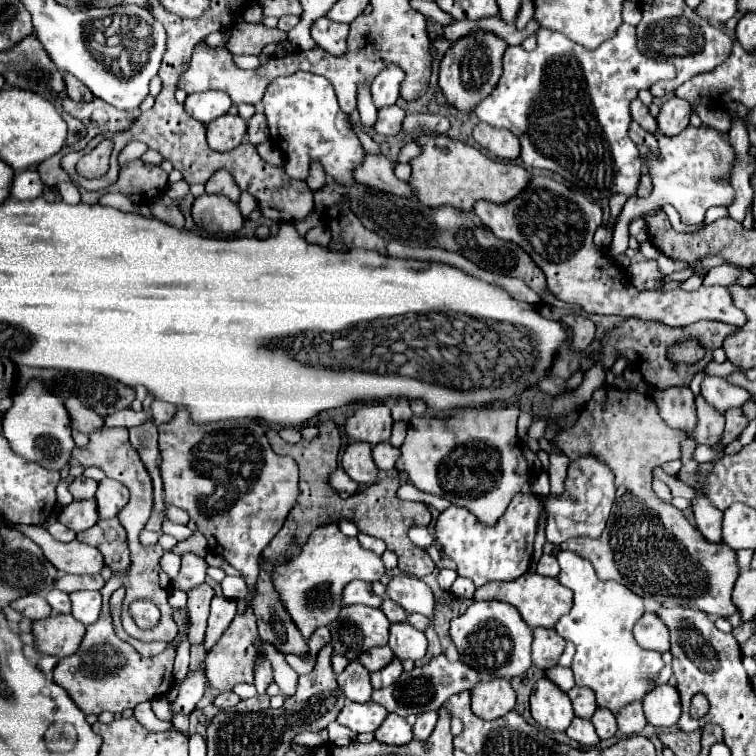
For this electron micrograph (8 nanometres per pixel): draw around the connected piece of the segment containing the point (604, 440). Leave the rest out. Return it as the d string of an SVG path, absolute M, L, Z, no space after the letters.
M602 387L594 393L594 397L580 411L576 425L560 431L554 439L554 445L558 445L560 451L570 461L576 461L578 457L584 457L584 455L594 455L612 469L612 473L616 477L614 509L610 513L610 521L606 523L606 529L602 531L602 537L598 537L598 539L590 539L590 537L568 539L568 541L560 543L560 549L578 553L580 557L588 559L594 565L594 569L602 581L608 581L608 579L618 581L640 597L652 595L662 605L668 601L674 605L690 603L690 605L706 611L708 615L728 617L728 615L736 613L736 607L730 599L734 581L738 579L738 573L740 573L740 569L736 565L736 551L724 543L714 545L714 543L706 541L702 537L702 533L688 523L688 519L684 517L684 513L680 509L676 509L670 503L664 503L652 491L652 469L662 463L680 460L680 441L682 439L694 439L708 447L714 447L720 443L722 429L724 429L724 415L718 413L712 405L708 405L702 395L696 397L696 407L698 407L698 425L692 433L684 433L680 429L668 427L662 421L662 417L658 415L658 407L650 395L644 395L638 391L608 389L608 387Z

